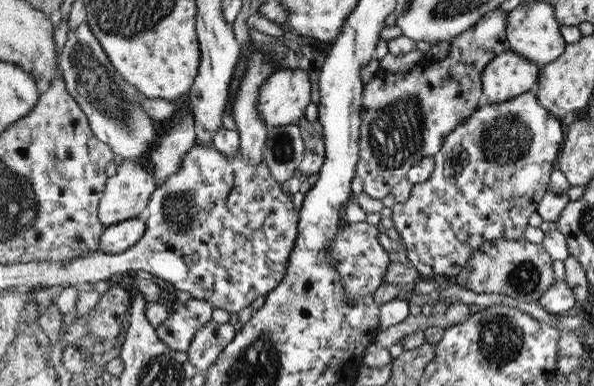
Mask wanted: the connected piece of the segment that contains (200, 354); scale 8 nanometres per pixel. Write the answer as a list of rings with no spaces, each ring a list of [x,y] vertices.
[[[210,320],[194,332],[187,351],[190,363],[200,370],[212,367],[220,357],[220,352],[224,352],[236,336],[234,326],[229,322],[220,324]]]

